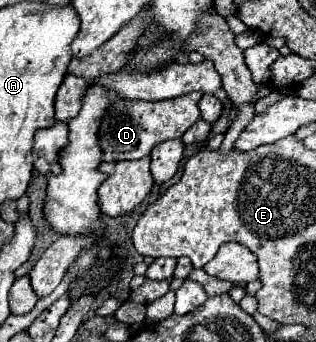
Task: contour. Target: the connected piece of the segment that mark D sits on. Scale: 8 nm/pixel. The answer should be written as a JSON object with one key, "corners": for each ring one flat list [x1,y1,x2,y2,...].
{"corners":[[189,92,175,100,159,100,159,102,143,102,119,98,115,104,103,114,99,124,99,146,103,150,103,162,119,162,119,160,139,160,151,154,151,148,163,140,181,138,181,134,197,122,199,118,199,100,201,92]]}

